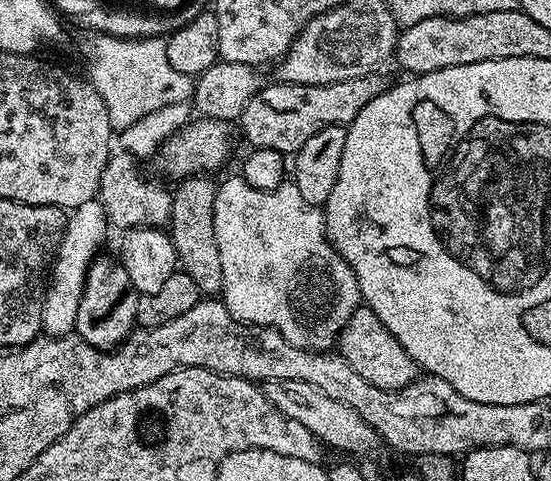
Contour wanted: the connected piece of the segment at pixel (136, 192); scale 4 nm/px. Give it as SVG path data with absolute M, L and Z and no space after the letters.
M125 152L111 153L108 164L104 164L104 172L100 176L97 201L102 203L106 213L106 221L111 227L119 226L119 231L125 232L135 226L152 226L162 228L167 225L172 216L173 193L169 189L149 182L138 171L139 159Z

